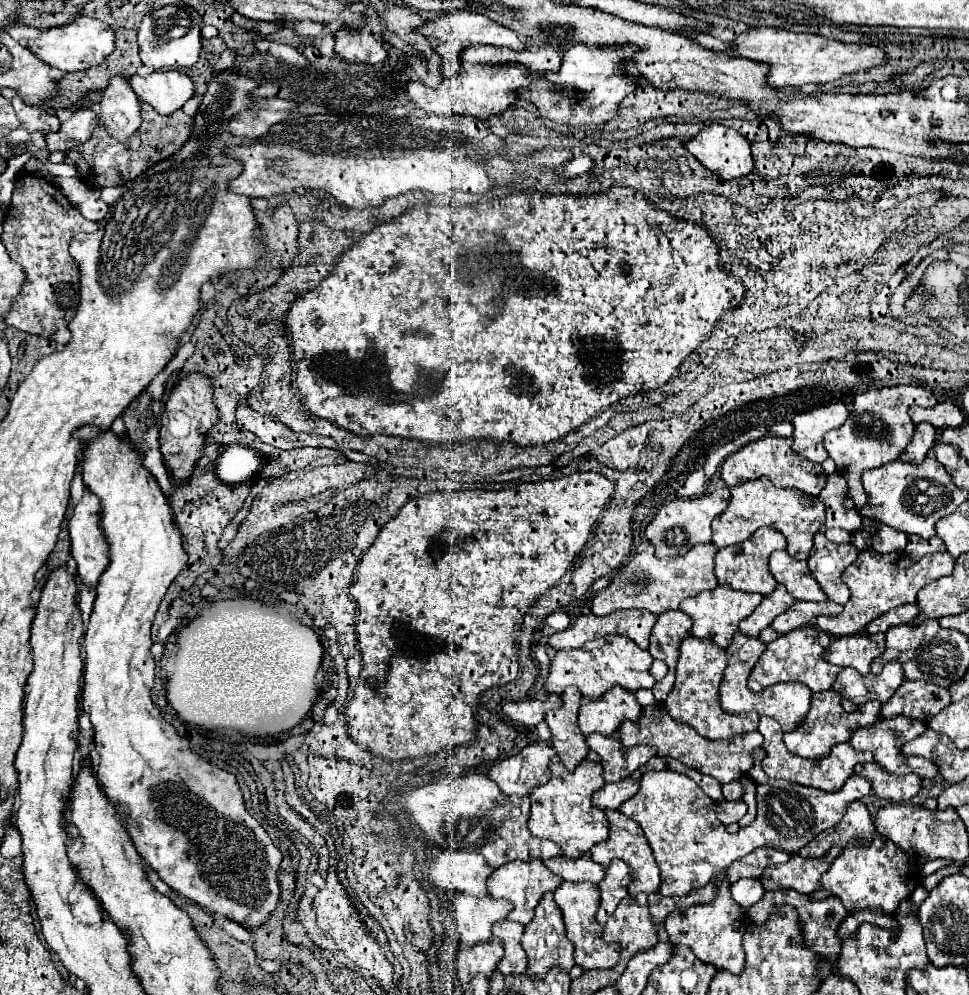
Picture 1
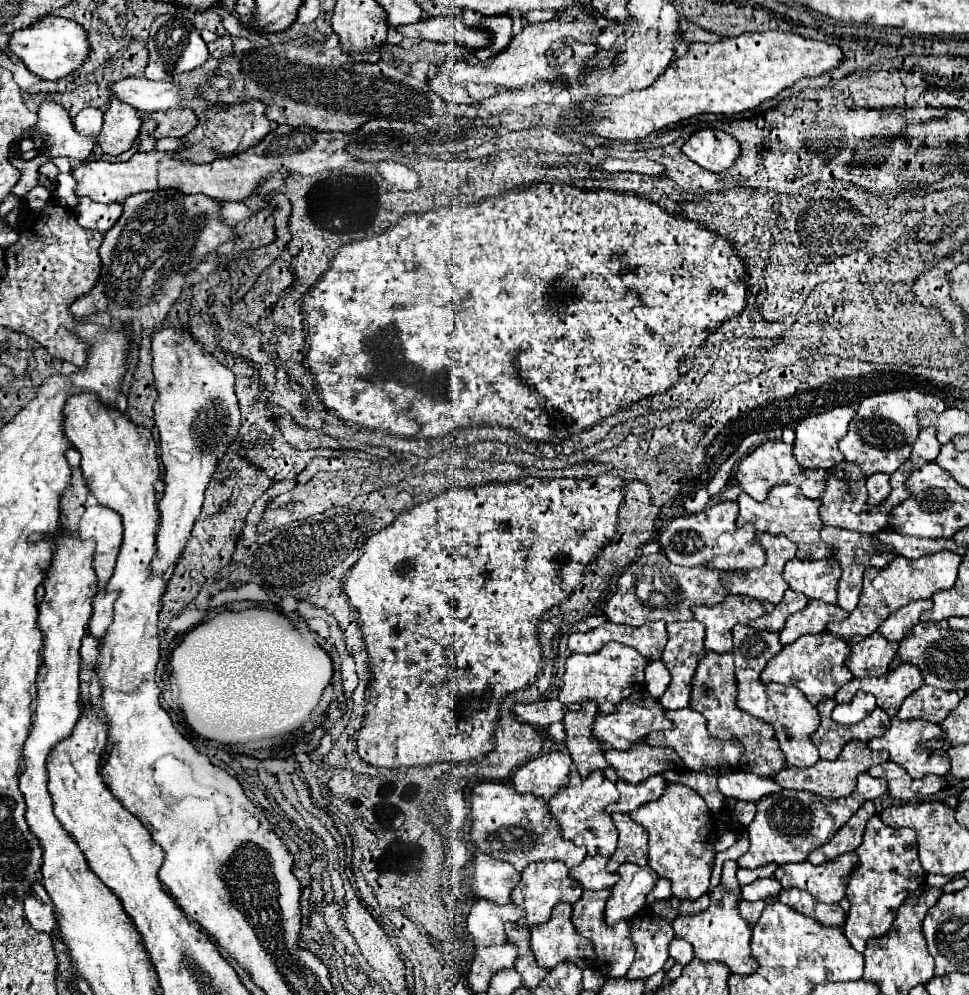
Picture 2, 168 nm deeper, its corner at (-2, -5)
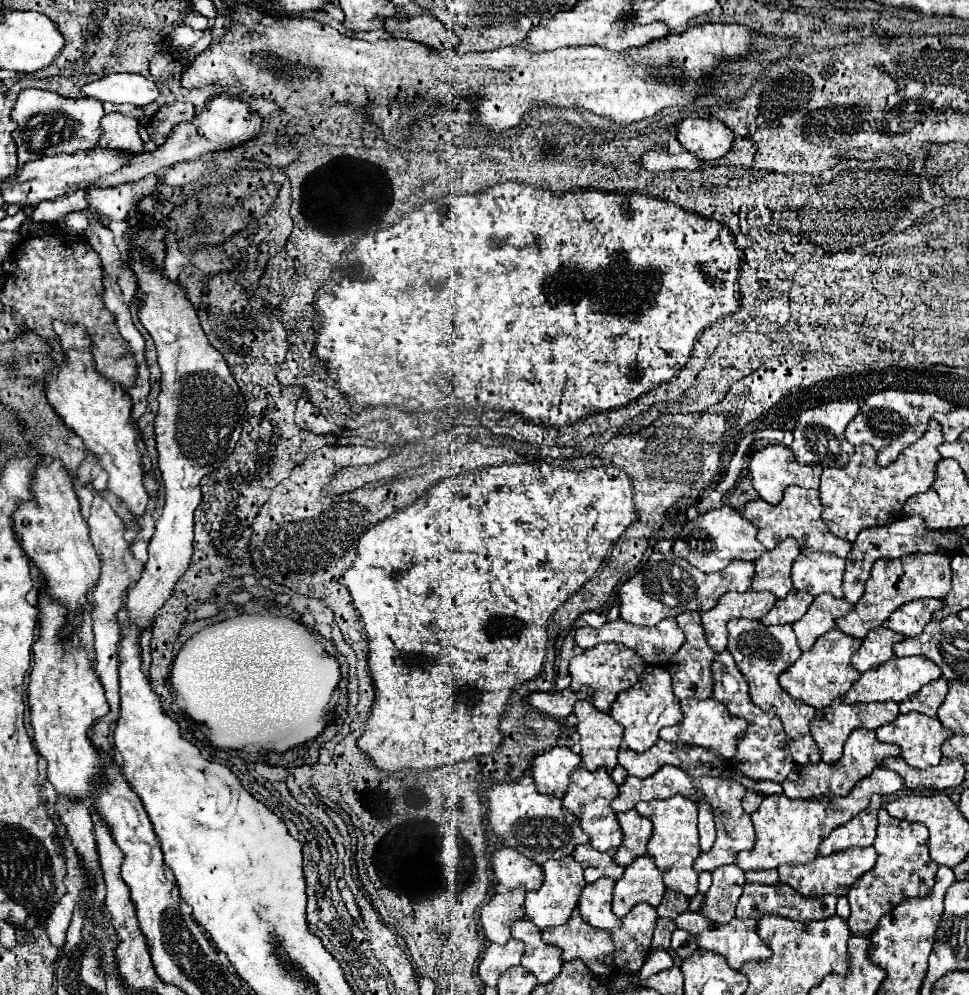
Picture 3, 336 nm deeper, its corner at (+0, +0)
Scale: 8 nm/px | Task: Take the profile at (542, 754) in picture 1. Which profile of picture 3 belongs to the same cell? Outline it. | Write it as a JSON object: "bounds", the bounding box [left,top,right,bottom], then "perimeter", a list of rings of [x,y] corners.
{"bounds":[532,747,580,799],"perimeter":[[[552,747],[534,759],[532,779],[536,781],[540,793],[562,799],[568,789],[572,771],[580,765],[580,755],[574,755],[568,747]]]}

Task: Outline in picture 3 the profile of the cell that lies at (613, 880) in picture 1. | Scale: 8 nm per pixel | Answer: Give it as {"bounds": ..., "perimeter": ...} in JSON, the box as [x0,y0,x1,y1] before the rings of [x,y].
{"bounds":[612,855,664,917],"perimeter":[[[644,855],[638,857],[632,865],[628,865],[622,879],[616,881],[612,911],[618,917],[624,917],[638,903],[658,907],[662,895],[664,895],[662,873],[658,871],[654,859],[650,855]]]}

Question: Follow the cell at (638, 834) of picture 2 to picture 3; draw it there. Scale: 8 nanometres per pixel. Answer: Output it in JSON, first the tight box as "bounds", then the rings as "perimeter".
{"bounds":[614,809,652,865],"perimeter":[[[636,809],[618,813],[618,821],[624,831],[624,841],[618,847],[614,861],[618,865],[630,865],[636,857],[646,855],[646,843],[652,835],[652,821],[642,817]]]}

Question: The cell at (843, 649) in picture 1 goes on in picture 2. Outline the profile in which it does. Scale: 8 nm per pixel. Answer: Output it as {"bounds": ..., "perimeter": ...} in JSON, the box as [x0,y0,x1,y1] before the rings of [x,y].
{"bounds":[846,632,896,678],"perimeter":[[[874,632],[870,638],[864,638],[858,644],[852,644],[850,648],[852,650],[846,660],[846,666],[854,674],[854,678],[884,676],[896,654],[894,644],[890,644],[878,632]]]}

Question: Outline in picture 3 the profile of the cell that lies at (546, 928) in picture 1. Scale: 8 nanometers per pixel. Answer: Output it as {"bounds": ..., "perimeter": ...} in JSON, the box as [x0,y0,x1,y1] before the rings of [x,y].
{"bounds":[542,909,614,977],"perimeter":[[[578,909],[572,911],[572,917],[562,927],[546,929],[542,939],[546,943],[558,945],[562,949],[564,961],[582,959],[586,967],[598,977],[608,977],[614,973],[612,937],[606,931],[588,925]]]}

